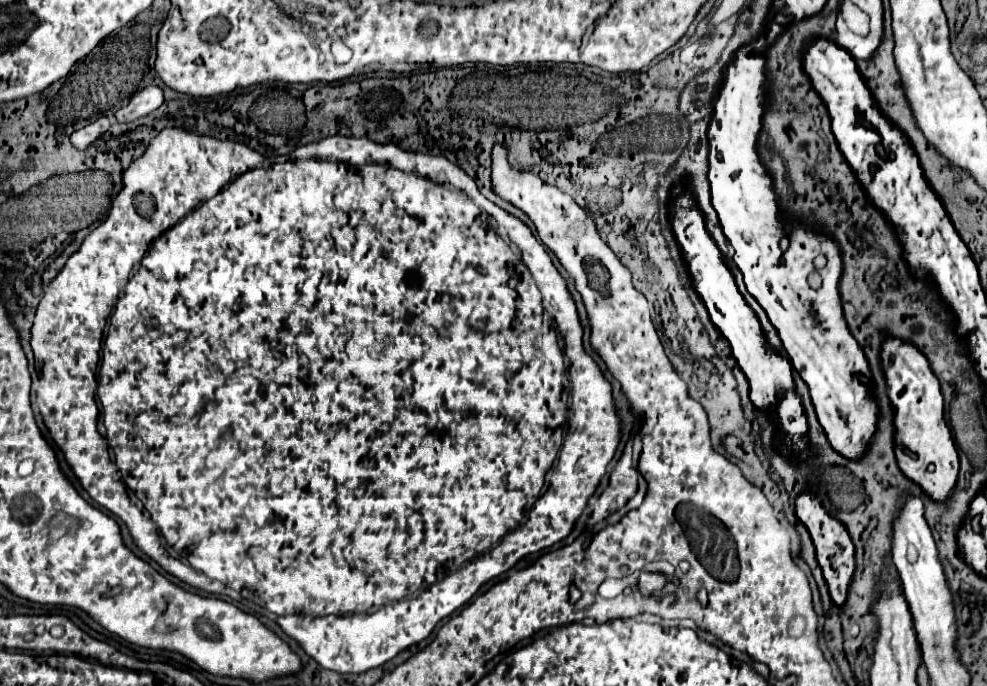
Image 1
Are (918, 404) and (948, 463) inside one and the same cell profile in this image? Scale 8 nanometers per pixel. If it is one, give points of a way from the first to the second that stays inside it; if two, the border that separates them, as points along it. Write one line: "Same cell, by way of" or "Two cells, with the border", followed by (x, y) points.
Same cell, by way of (927, 434)

